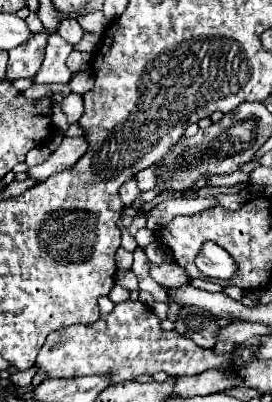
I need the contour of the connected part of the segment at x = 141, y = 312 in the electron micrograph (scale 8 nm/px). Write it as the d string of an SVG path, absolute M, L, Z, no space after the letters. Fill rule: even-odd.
M125 301L115 305L113 313L101 315L95 325L71 325L65 329L59 329L47 337L47 343L37 355L39 371L45 371L49 377L81 377L81 375L99 375L99 373L111 373L111 383L131 381L139 375L153 375L157 371L165 371L167 375L199 375L213 367L225 367L225 365L239 365L243 363L241 357L233 353L217 355L213 349L203 349L191 343L191 339L177 335L175 331L163 331L159 325L159 319L153 315L153 311L141 301Z

